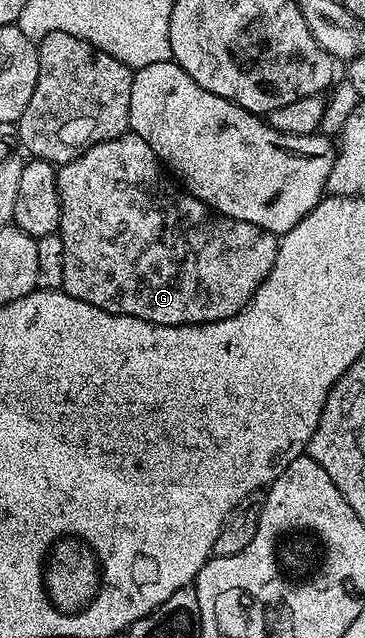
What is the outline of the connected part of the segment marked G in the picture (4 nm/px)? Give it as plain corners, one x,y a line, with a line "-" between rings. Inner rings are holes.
129,130
122,136
94,144
84,154
80,154
72,162
58,168
58,193
60,194
60,222
58,237
64,242
64,282
61,291
68,293
80,302
88,302
97,308
108,310
112,314
140,318
144,322
163,324
164,326
180,326
181,324
211,324
224,318
232,318
256,294
256,290
268,278
272,266
276,262
279,237
263,228
252,226
248,222
234,220
231,216
219,216
202,200
191,196
183,190
167,173
157,154
136,133

